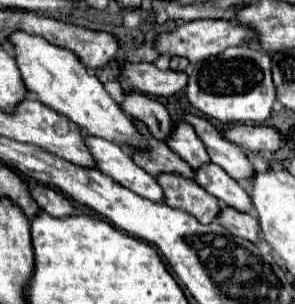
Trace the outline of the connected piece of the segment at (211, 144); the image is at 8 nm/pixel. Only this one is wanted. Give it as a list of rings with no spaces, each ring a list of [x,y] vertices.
[[[189,115],[189,117],[191,119],[185,119],[185,121],[195,127],[195,133],[203,141],[211,163],[223,167],[237,181],[253,175],[253,165],[249,163],[247,155],[237,145],[227,141],[221,135],[221,131],[215,129],[215,125],[211,125],[205,117],[199,117],[199,115]]]

